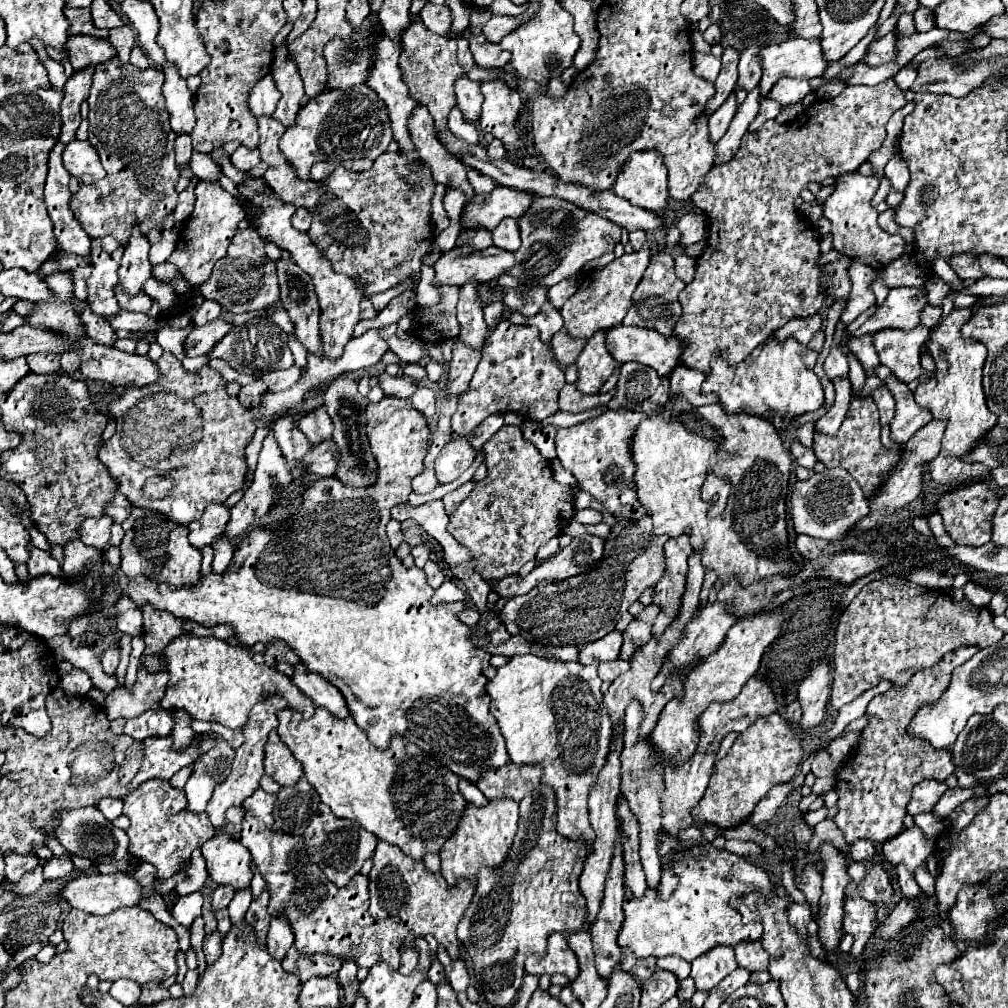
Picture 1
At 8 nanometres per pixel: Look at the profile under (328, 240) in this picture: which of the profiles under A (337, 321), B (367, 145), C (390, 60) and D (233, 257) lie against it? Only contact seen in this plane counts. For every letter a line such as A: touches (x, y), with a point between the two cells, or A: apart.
A: touches (333, 266)
B: touches (285, 158)
C: touches (407, 160)
D: apart

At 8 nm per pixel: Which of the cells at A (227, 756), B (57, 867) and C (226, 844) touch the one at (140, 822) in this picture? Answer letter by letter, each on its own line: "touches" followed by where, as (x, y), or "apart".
A: touches (187, 804)
B: apart
C: touches (208, 839)

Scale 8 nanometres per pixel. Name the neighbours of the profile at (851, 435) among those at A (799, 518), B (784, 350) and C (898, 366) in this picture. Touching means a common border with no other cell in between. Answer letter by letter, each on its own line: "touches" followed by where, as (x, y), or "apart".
A: touches (853, 477)
B: apart
C: apart

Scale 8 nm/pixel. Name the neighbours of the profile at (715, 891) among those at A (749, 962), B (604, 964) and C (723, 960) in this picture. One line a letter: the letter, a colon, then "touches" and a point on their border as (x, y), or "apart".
A: touches (746, 941)
B: touches (622, 920)
C: touches (713, 948)

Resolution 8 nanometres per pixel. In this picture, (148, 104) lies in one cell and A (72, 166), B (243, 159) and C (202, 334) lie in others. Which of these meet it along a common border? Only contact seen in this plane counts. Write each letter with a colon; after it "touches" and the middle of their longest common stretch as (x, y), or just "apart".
A: touches (100, 162)
B: apart
C: apart

